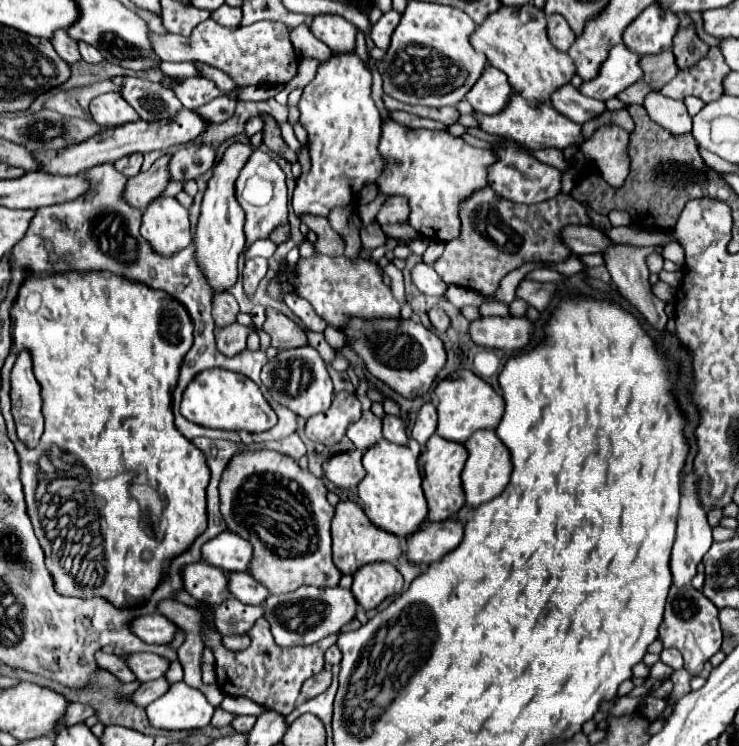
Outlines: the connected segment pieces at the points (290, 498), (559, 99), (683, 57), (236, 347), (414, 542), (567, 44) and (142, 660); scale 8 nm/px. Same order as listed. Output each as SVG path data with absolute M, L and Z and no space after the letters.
M259 450L259 452L241 452L225 468L219 484L221 492L221 514L229 530L253 544L251 576L255 576L271 594L293 592L299 586L311 584L317 588L337 586L341 572L333 564L331 556L331 518L335 508L327 502L327 488L321 478L303 472L299 464L279 452Z
M571 84L559 88L551 96L551 104L553 104L553 108L557 112L561 112L563 116L567 116L569 120L573 120L577 124L585 124L585 122L589 122L593 118L599 118L603 114L603 110L605 110L605 108L599 108L597 100L583 96Z
M689 24L687 28L681 28L673 38L673 54L677 58L679 68L699 62L707 52L709 52L709 46L697 36L693 24Z
M231 324L227 328L215 328L215 338L217 338L217 348L221 354L225 356L237 356L241 354L247 346L247 334L251 332L251 328L241 326L241 324Z
M457 518L429 522L427 528L413 534L407 544L407 558L415 564L431 564L455 550L463 540L463 524Z
M555 14L547 16L547 32L549 32L549 42L561 52L567 52L575 42L575 34L571 32L563 16L555 16Z
M141 652L141 654L127 654L127 662L129 668L135 672L139 682L149 682L149 680L157 680L161 676L165 676L167 668L169 668L169 660L157 654L149 654L149 652Z

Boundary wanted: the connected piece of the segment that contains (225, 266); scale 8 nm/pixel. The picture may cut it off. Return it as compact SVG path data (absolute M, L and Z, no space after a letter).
M235 142L227 148L225 156L215 166L213 178L209 180L209 186L201 204L201 214L199 214L199 222L193 236L193 242L195 242L193 258L197 260L197 266L201 268L201 274L207 278L207 284L213 294L227 292L237 282L237 276L239 276L237 260L245 246L245 232L243 232L245 212L235 198L235 180L241 168L245 166L247 158L251 156L251 152L253 150L243 142Z

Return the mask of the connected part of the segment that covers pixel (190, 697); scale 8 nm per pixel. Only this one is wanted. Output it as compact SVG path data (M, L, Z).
M175 682L169 692L147 706L149 722L161 730L195 730L211 722L213 706L201 690Z

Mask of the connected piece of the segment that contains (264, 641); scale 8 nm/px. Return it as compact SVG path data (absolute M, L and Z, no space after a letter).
M261 617L255 622L248 635L251 638L249 648L231 652L221 646L221 636L217 632L209 632L207 628L203 628L205 644L211 646L213 654L215 654L217 684L223 688L223 694L227 694L227 696L243 696L243 698L249 698L255 704L263 706L265 710L275 710L283 716L291 714L295 710L295 702L299 698L301 684L324 669L325 651L337 642L337 634L327 636L313 646L279 648L273 642L269 622Z

